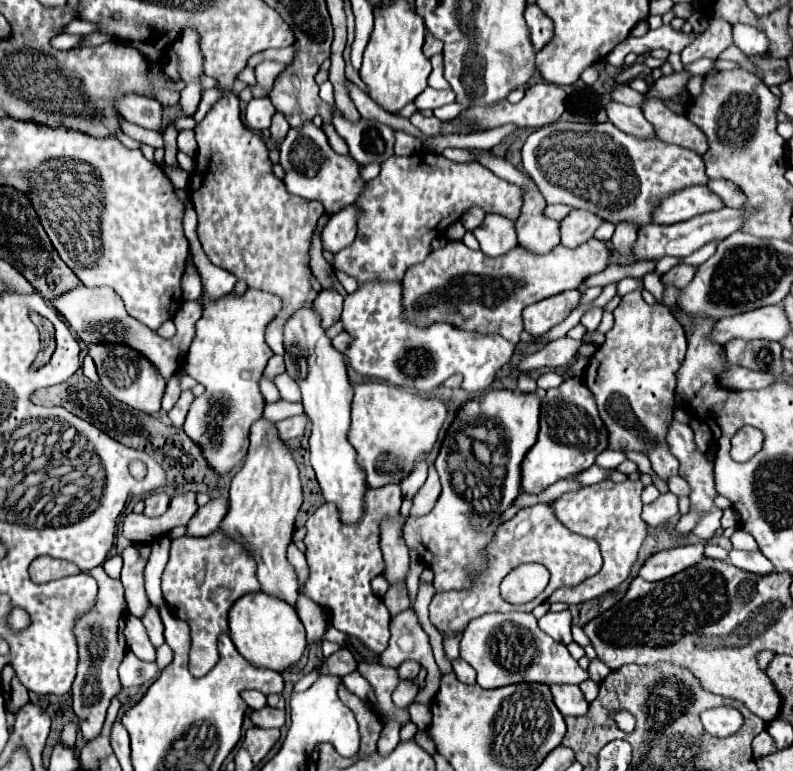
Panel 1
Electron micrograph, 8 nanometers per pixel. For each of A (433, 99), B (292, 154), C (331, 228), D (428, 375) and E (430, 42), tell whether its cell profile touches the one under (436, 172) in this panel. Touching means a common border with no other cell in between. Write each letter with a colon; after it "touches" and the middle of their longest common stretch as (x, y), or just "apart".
A: apart
B: touches (359, 193)
C: touches (356, 229)
D: touches (381, 278)
E: apart

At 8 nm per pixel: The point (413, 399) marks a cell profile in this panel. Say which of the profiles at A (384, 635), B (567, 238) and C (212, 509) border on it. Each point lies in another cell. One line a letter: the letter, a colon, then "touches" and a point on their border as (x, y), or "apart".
A: touches (384, 485)
B: apart
C: apart

